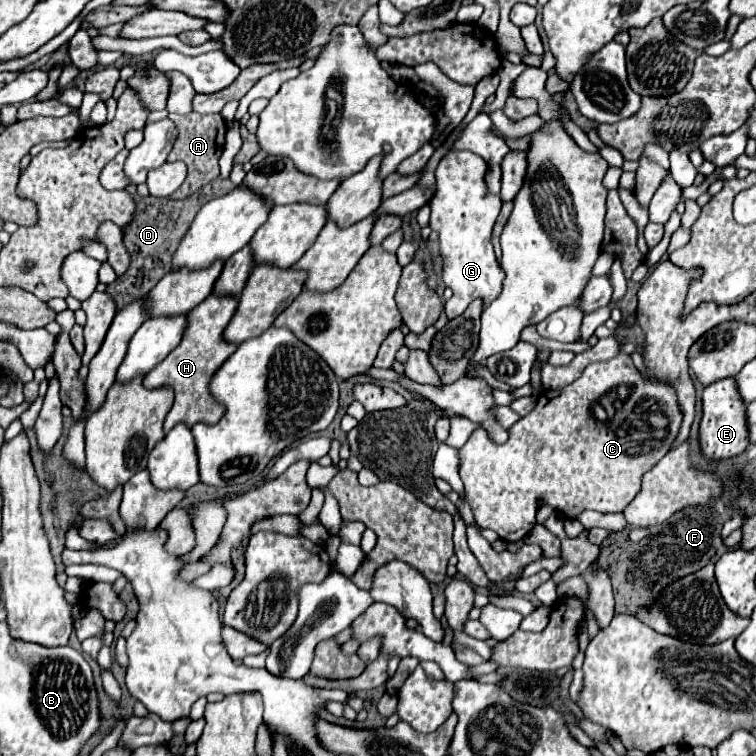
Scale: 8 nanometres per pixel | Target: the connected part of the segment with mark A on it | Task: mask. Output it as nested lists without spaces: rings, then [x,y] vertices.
[[[171,113],[169,119],[177,127],[177,139],[175,139],[175,145],[173,145],[167,161],[183,161],[189,169],[185,183],[179,187],[179,191],[175,191],[171,195],[171,199],[185,199],[185,197],[193,195],[195,191],[199,191],[209,181],[219,177],[219,163],[217,161],[219,161],[221,151],[223,151],[227,123],[219,113],[215,113],[215,115],[195,115],[195,113],[175,115],[175,113]]]

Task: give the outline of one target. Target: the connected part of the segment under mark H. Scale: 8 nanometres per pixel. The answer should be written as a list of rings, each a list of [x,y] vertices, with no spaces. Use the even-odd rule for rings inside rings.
[[[209,295],[203,303],[199,303],[193,311],[187,315],[187,329],[183,333],[181,343],[155,367],[143,377],[143,387],[155,389],[155,387],[171,387],[175,393],[175,401],[171,411],[165,417],[163,431],[169,433],[177,423],[185,423],[187,427],[193,427],[195,423],[207,423],[215,425],[223,417],[223,407],[211,397],[209,393],[209,379],[219,369],[219,365],[235,351],[235,345],[229,345],[223,341],[221,333],[225,325],[229,323],[231,315],[237,309],[237,299],[227,299],[219,295]]]

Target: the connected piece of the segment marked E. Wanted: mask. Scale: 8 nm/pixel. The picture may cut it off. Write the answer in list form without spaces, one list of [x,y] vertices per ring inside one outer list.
[[[723,379],[703,389],[703,417],[699,423],[699,451],[707,461],[723,461],[737,457],[745,451],[747,443],[747,423],[743,419],[745,405],[735,391],[733,379]]]

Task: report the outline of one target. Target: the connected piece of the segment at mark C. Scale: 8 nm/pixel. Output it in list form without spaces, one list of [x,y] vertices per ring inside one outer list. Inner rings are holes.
[[[623,351],[611,359],[611,361],[605,361],[605,363],[593,363],[593,365],[587,365],[585,371],[581,373],[579,379],[575,379],[573,383],[565,385],[563,389],[559,391],[543,391],[539,397],[537,397],[537,405],[531,413],[527,413],[525,417],[521,417],[517,423],[513,423],[507,433],[507,441],[505,443],[495,443],[491,439],[491,435],[479,427],[471,433],[471,437],[467,439],[467,443],[461,447],[461,467],[459,467],[459,475],[461,475],[461,481],[465,485],[465,495],[467,495],[467,501],[469,501],[469,507],[475,515],[475,521],[481,525],[481,527],[487,527],[487,529],[493,529],[503,541],[509,541],[509,543],[515,543],[515,541],[521,541],[529,535],[529,531],[535,527],[537,523],[537,509],[541,503],[549,503],[557,513],[561,513],[565,519],[575,519],[579,513],[583,513],[585,509],[593,509],[593,511],[601,511],[601,513],[617,513],[617,511],[623,511],[631,501],[633,497],[639,493],[641,489],[641,477],[655,467],[655,463],[671,449],[671,443],[679,431],[679,423],[681,423],[681,415],[679,415],[679,405],[677,405],[677,399],[675,399],[675,391],[671,391],[671,387],[663,387],[661,383],[643,383],[643,379],[639,379],[639,373],[631,361],[629,355],[625,355]],[[619,385],[627,385],[631,389],[629,397],[627,399],[619,399],[617,397],[617,389]]]

